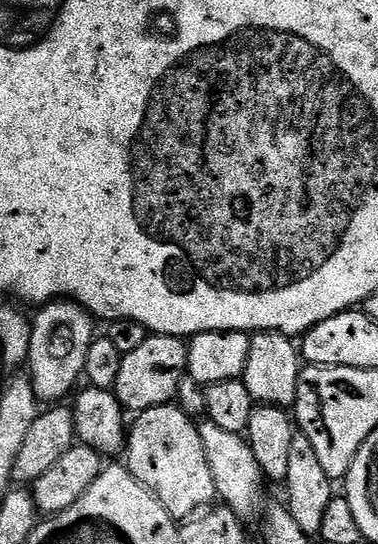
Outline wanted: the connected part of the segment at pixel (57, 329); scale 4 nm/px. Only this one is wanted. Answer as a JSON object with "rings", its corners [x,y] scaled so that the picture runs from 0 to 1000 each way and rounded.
{"rings":[[[156,550],[108,563],[87,577],[85,588],[90,599],[74,665],[74,680],[79,678],[74,699],[90,710],[90,724],[101,728],[103,739],[153,741],[161,739],[153,737],[161,730],[183,732],[198,721],[196,706],[206,699],[212,702],[220,699],[233,638],[254,618],[249,607],[254,590],[214,561],[183,550]]]}

